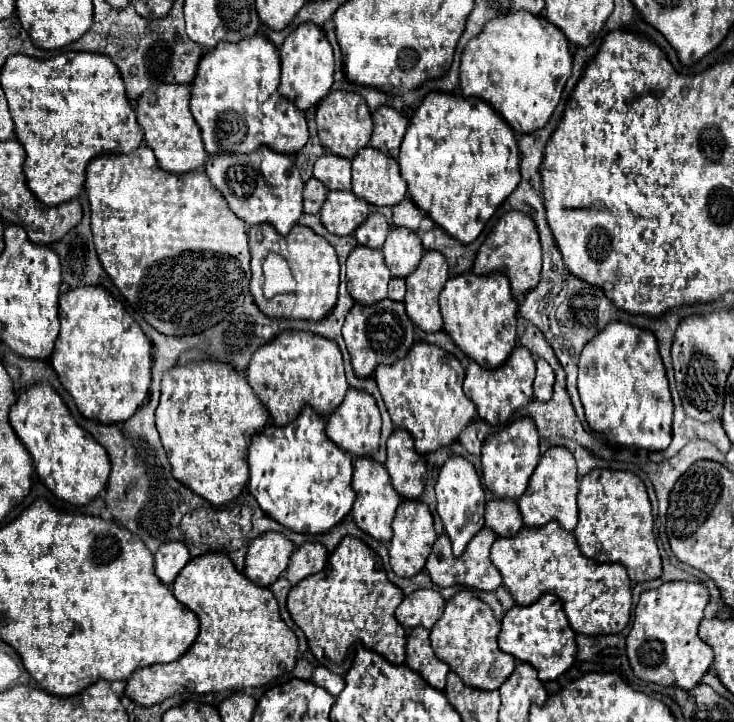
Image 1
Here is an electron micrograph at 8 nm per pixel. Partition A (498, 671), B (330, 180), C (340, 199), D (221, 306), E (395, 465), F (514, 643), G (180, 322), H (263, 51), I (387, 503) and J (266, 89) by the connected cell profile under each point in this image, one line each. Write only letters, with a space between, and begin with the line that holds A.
A
B
C
D G
E
F
H J
I

